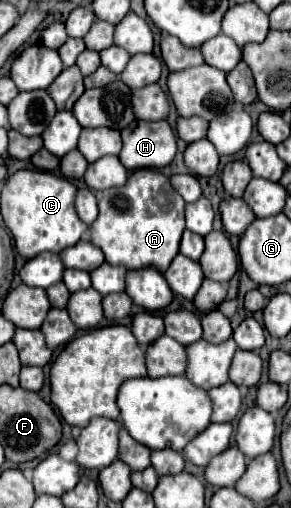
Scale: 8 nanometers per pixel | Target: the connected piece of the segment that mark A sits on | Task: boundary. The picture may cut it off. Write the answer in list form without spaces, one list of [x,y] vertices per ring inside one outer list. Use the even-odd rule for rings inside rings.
[[[132,172],[124,186],[102,192],[102,200],[98,202],[100,214],[90,226],[92,244],[104,252],[106,262],[110,264],[126,266],[130,270],[154,266],[160,272],[166,272],[178,254],[184,232],[184,206],[186,202],[162,172]]]

